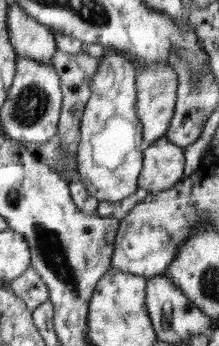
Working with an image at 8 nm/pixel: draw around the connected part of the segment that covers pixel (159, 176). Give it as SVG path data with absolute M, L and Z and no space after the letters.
M164 136L152 147L147 147L143 171L139 174L139 187L149 193L172 189L184 180L185 149Z

